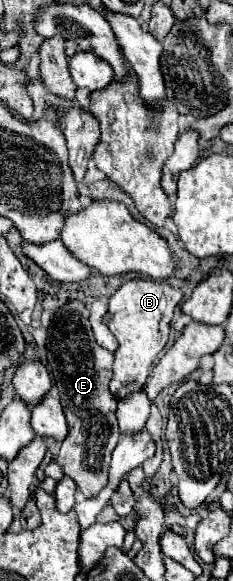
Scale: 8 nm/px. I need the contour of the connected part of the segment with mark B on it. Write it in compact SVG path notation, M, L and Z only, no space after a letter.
M127 280L109 298L107 326L119 342L119 348L113 352L115 362L113 362L113 378L109 382L109 390L117 400L143 390L159 352L167 344L169 322L181 298L183 298L183 292L179 288L173 288L165 282L155 282L155 280Z

